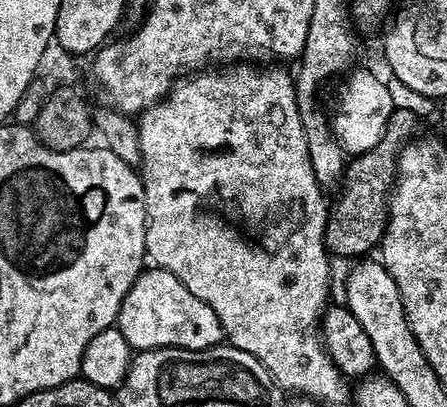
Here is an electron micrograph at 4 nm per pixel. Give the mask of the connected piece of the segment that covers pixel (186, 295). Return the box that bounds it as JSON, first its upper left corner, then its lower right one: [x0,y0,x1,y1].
[116,268,225,351]

